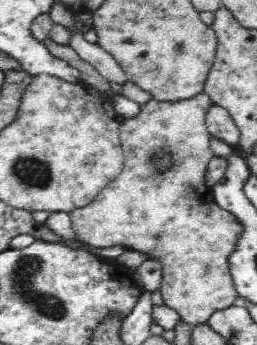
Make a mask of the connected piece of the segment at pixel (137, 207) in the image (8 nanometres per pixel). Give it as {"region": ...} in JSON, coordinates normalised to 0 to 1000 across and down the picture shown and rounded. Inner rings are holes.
{"region":[[[802,270],[700,293],[591,287],[560,299],[537,339],[482,345],[467,362],[467,409],[490,449],[482,496],[412,536],[358,588],[272,617],[280,658],[319,704],[389,722],[482,710],[490,722],[553,728],[615,751],[638,768],[638,814],[623,832],[638,878],[685,896],[693,913],[755,948],[778,936],[809,942],[825,907],[911,884],[918,861],[934,861],[911,832],[903,786],[887,780],[887,739],[918,722],[934,658],[903,617],[864,617],[840,600],[833,559],[794,530],[809,478],[833,461],[809,414],[825,391],[802,362],[802,328],[825,304]]]}

